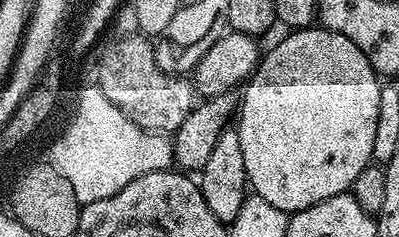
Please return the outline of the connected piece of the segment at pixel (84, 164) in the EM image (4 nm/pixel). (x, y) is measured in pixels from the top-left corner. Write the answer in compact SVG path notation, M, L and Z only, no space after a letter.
M91 83L88 89L79 93L79 103L76 102L71 126L67 138L59 141L55 148L55 169L73 183L73 195L77 195L80 206L93 203L97 199L109 199L109 195L117 195L133 179L141 179L141 175L149 175L153 171L171 169L173 165L173 141L170 136L161 133L150 133L137 123L133 123L120 109L113 107L109 99L99 89L98 84Z

